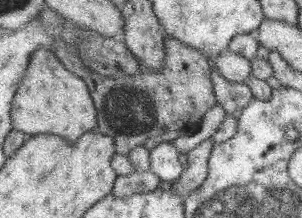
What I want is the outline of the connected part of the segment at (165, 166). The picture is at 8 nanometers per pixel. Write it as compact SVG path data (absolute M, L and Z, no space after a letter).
M166 141L151 150L151 170L164 181L176 182L184 173L180 153L172 141Z

